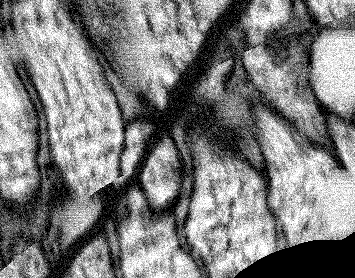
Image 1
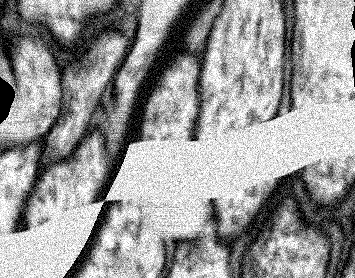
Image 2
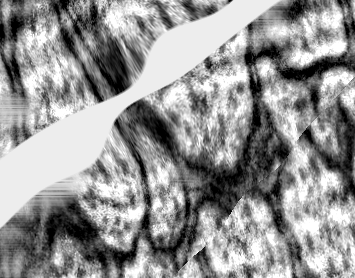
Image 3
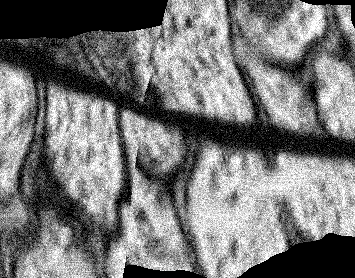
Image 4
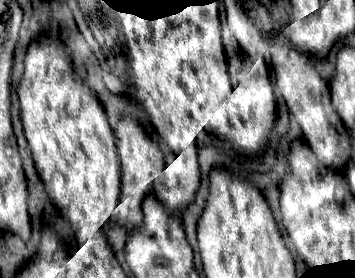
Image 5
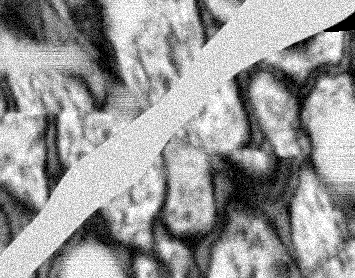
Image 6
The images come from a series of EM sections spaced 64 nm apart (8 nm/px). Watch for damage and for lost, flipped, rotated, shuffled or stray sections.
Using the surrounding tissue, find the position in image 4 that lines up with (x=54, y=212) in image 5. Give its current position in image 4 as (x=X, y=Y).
(x=51, y=192)

